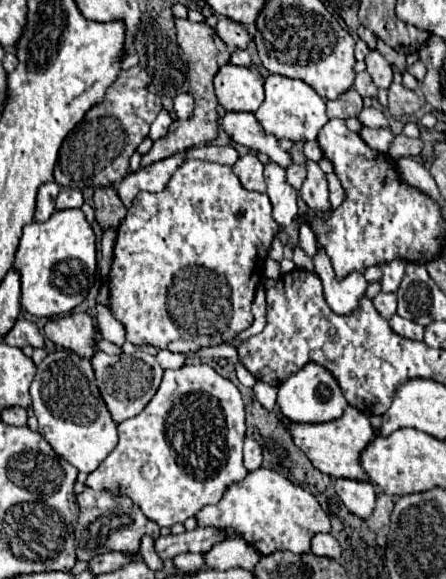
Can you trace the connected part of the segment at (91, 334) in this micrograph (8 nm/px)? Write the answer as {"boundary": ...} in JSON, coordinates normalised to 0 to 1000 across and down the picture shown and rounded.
{"boundary":[[[152,541],[135,551],[112,551],[99,561],[99,579],[130,599],[157,603],[188,620],[211,613],[220,565],[197,541]]]}

